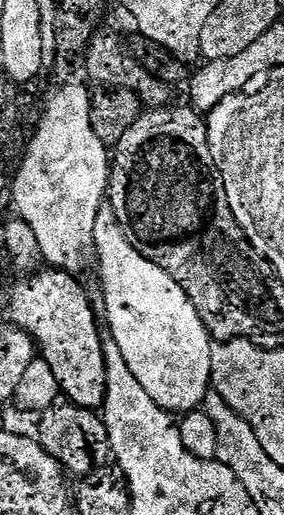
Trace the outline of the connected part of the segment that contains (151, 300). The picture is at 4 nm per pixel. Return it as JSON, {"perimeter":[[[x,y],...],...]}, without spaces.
{"perimeter":[[[125,236],[121,240],[106,240],[102,248],[106,248],[106,256],[98,257],[97,267],[100,272],[102,270],[102,296],[106,299],[106,320],[110,323],[110,336],[114,339],[127,370],[131,372],[127,373],[145,395],[147,392],[151,396],[149,399],[155,405],[159,404],[159,409],[167,408],[170,412],[192,411],[205,398],[206,388],[208,392],[210,384],[211,333],[189,298],[182,295],[169,280],[159,275],[153,264],[147,264],[146,259],[130,247]]]}

